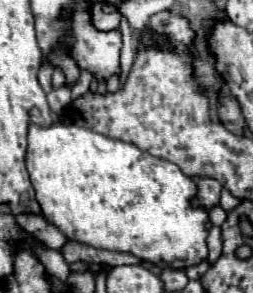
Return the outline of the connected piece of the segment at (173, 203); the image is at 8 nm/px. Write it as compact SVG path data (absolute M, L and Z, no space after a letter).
M53 123L51 127L29 125L27 169L35 187L43 215L67 239L87 243L97 249L123 251L149 261L159 269L191 267L207 259L207 219L209 211L195 203L197 183L175 163L153 157L131 143L109 139L77 125Z

